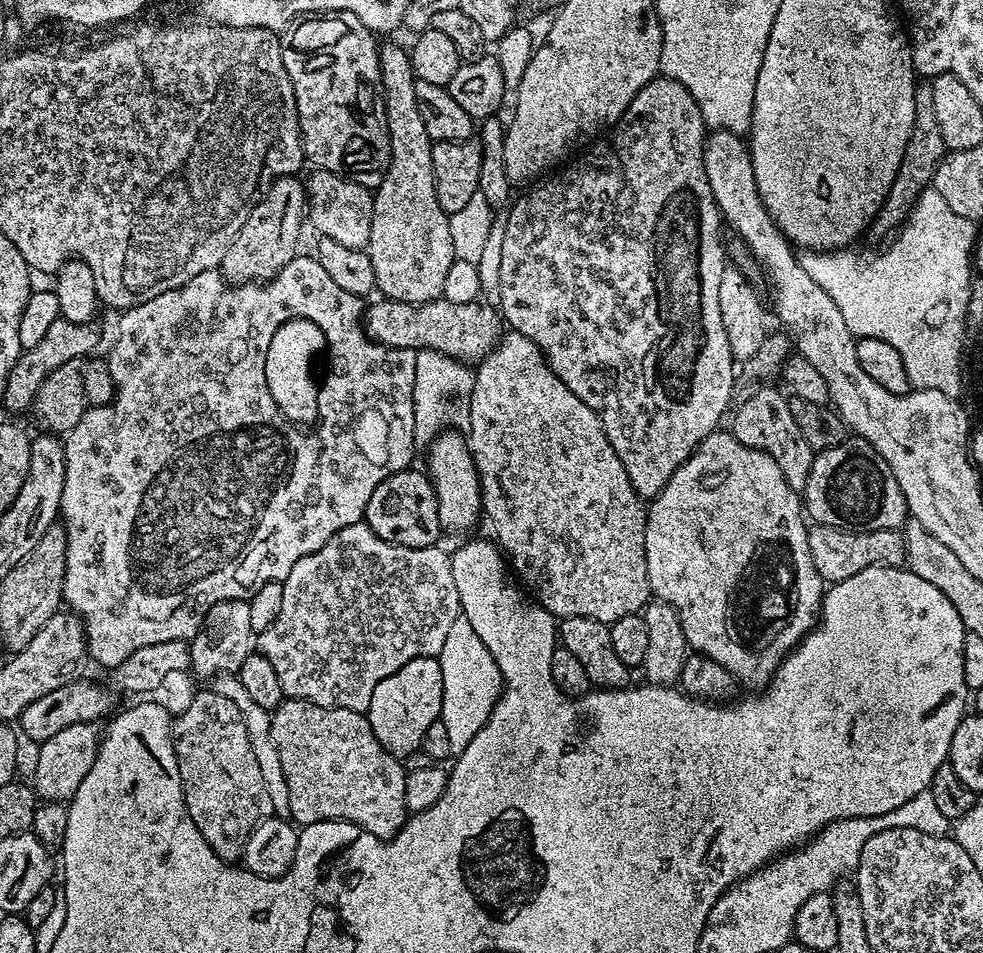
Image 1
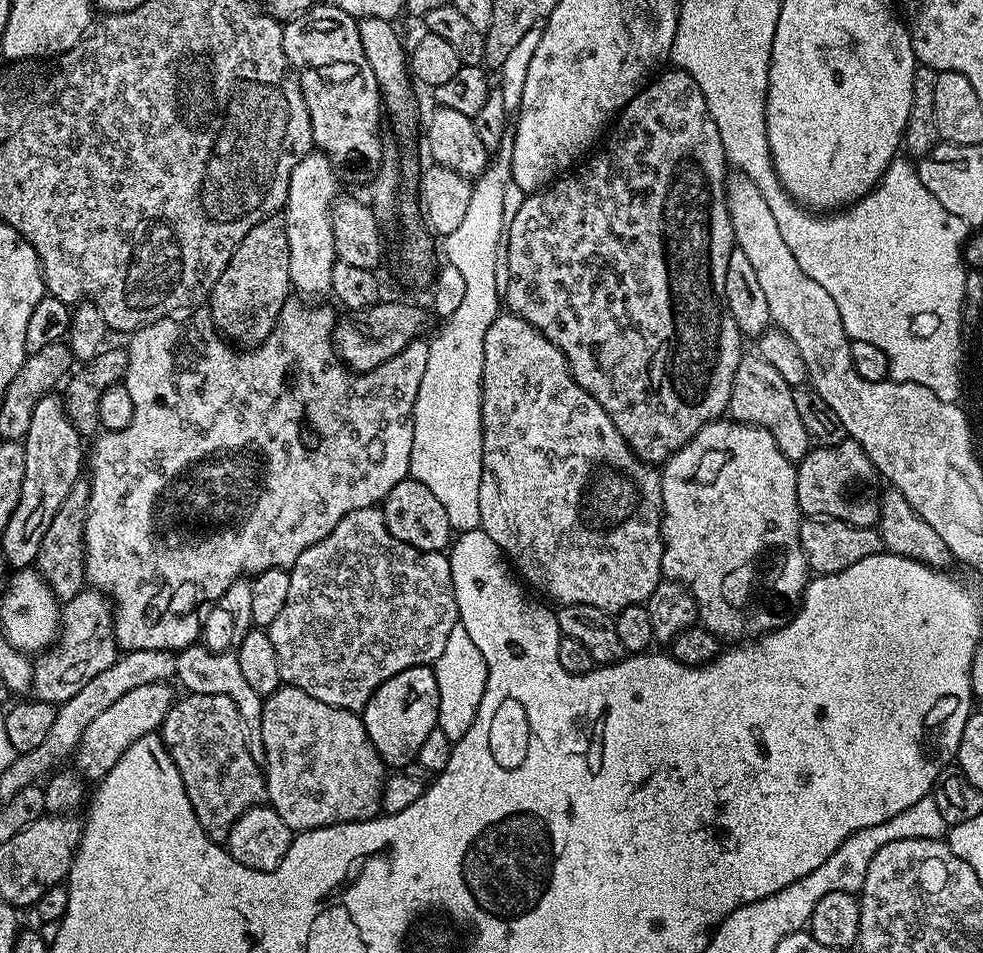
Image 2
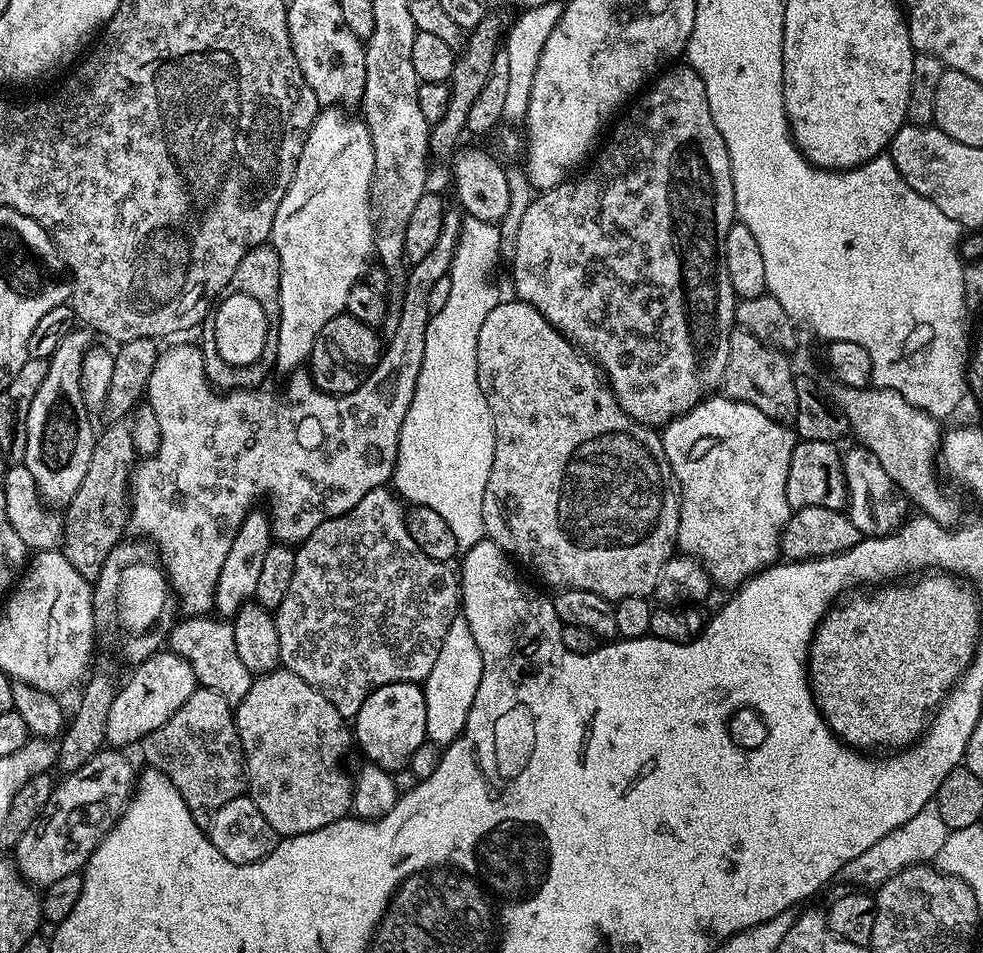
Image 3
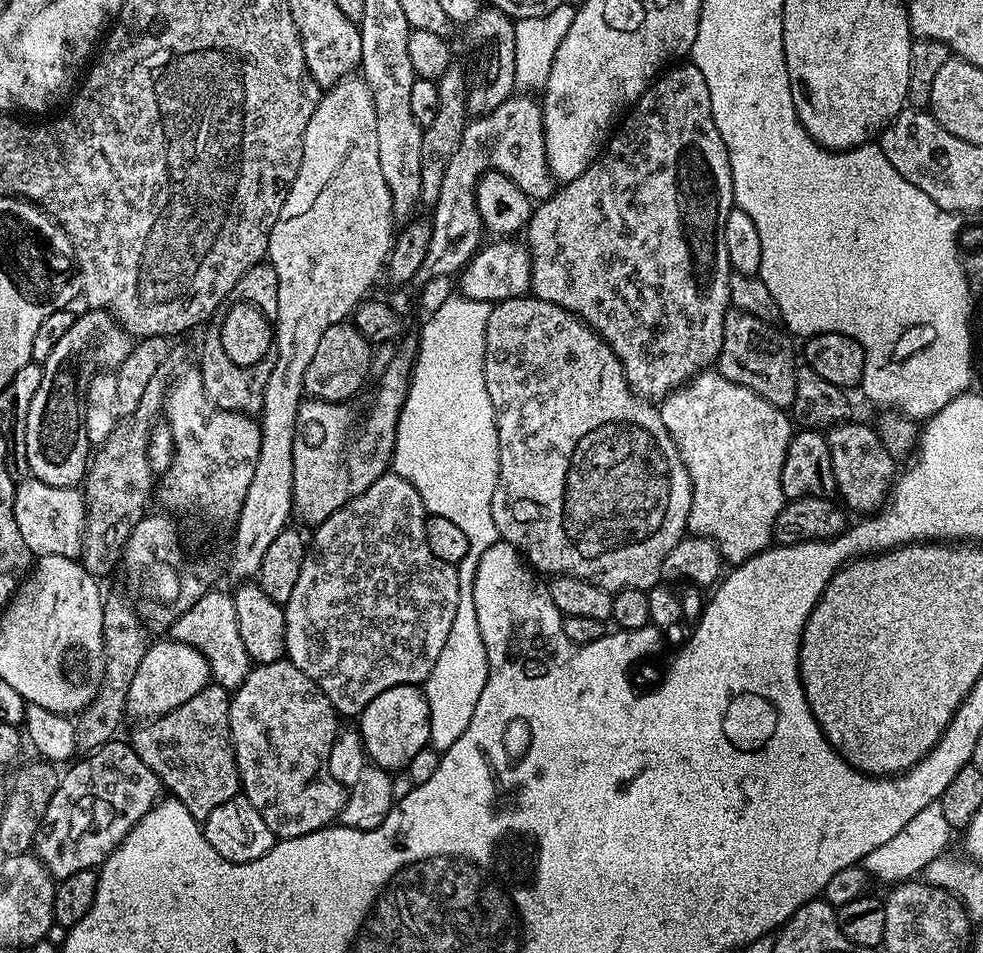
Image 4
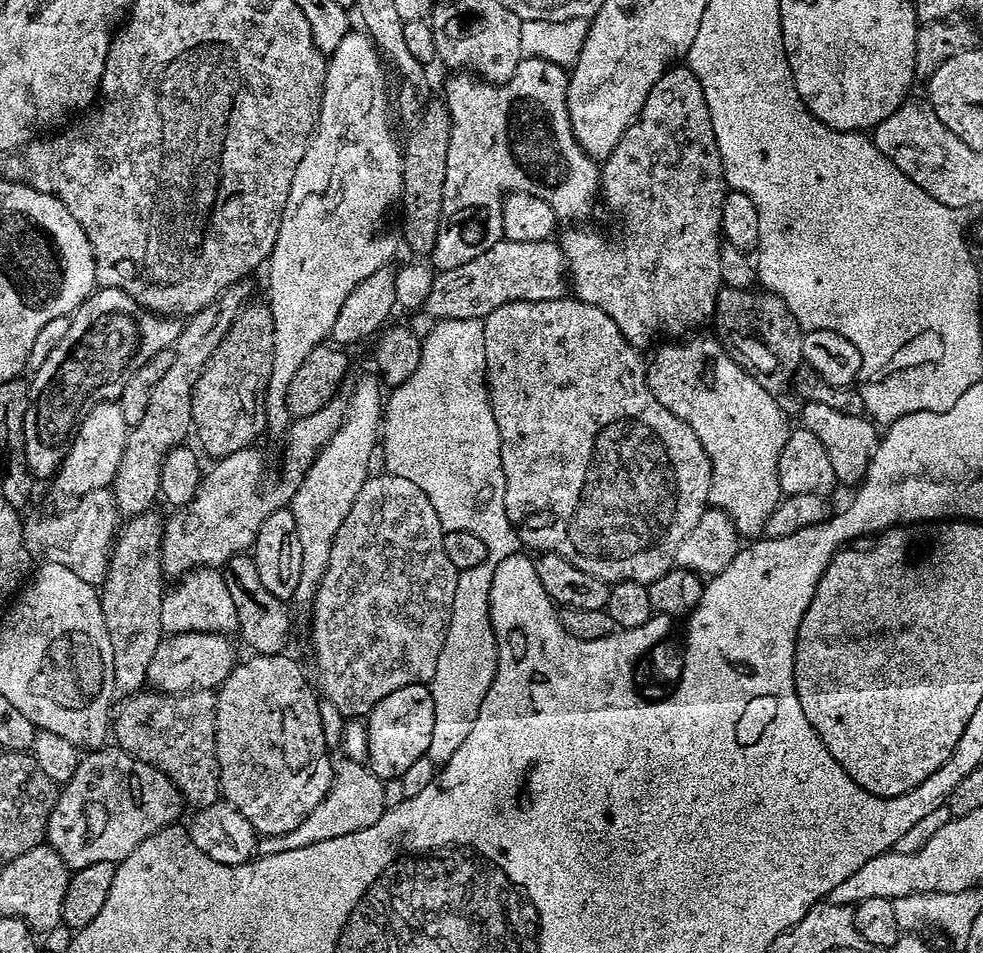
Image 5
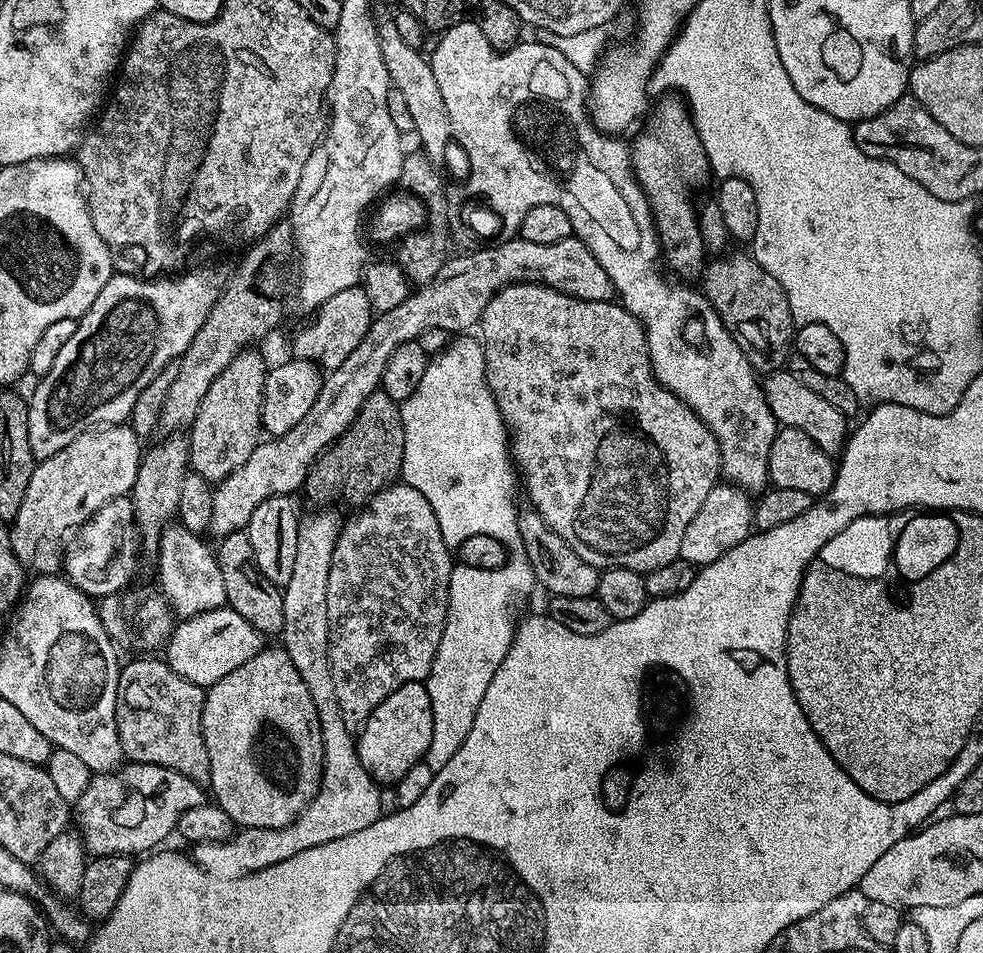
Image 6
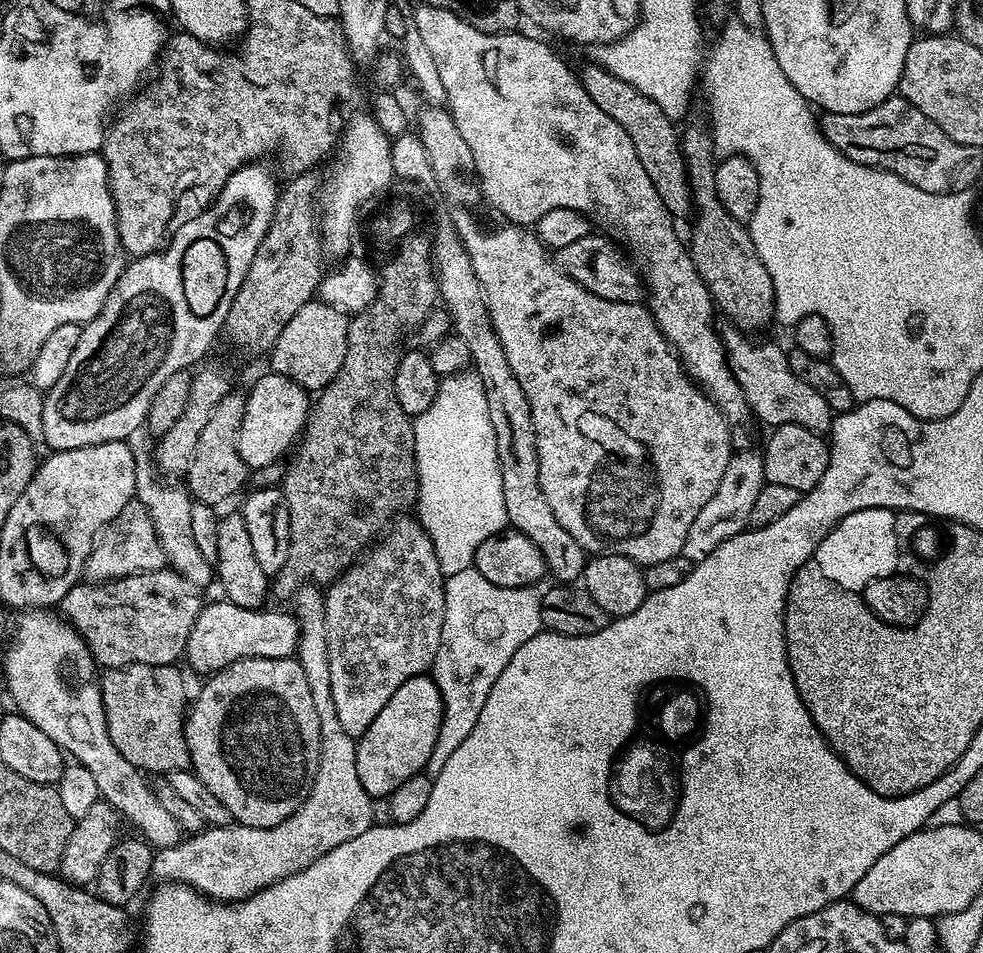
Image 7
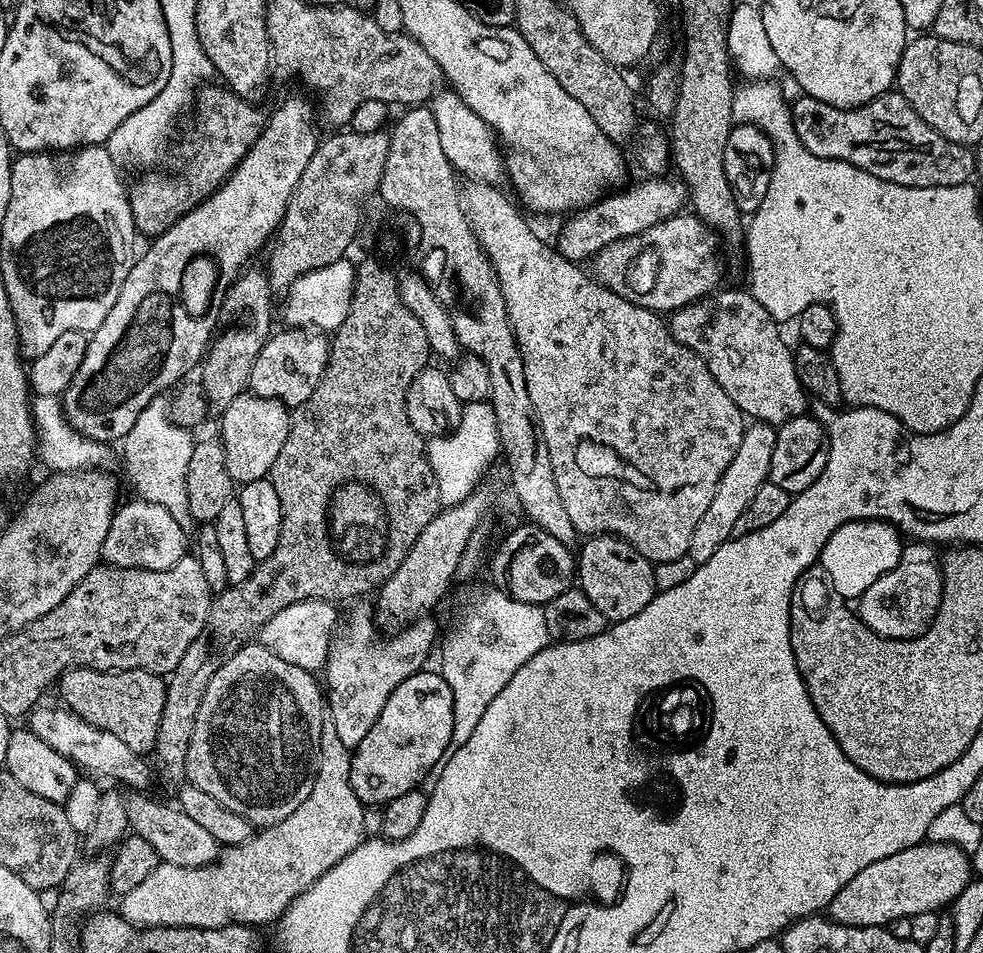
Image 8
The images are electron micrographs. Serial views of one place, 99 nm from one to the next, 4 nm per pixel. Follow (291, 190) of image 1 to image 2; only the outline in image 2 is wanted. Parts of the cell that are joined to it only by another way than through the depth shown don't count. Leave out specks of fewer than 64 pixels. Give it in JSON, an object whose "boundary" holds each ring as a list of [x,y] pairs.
{"boundary":[[[279,215],[267,216],[242,238],[226,270],[214,282],[206,297],[212,307],[210,319],[225,340],[245,349],[255,348],[272,333],[282,306],[290,298],[290,245],[286,243],[286,226]]]}

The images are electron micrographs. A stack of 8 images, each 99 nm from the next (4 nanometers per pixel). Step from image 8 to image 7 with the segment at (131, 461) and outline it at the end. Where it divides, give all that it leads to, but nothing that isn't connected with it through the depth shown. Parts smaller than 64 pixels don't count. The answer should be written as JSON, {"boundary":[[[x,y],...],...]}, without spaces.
{"boundary":[[[140,454],[136,457],[135,499],[139,500],[142,506],[146,506],[154,522],[154,530],[158,534],[158,542],[162,542],[167,567],[173,572],[182,574],[182,578],[186,578],[194,585],[205,586],[204,584],[213,583],[213,561],[202,558],[198,545],[194,543],[194,533],[190,527],[190,510],[194,501],[187,487],[183,483],[169,482],[162,478],[155,463],[149,457],[147,460],[143,454]]]}

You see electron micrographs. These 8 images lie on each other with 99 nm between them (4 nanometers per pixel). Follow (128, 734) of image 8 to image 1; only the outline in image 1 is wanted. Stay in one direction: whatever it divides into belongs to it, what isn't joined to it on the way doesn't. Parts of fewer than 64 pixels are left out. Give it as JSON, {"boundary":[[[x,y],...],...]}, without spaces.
{"boundary":[[[205,690],[200,692],[172,721],[172,741],[184,787],[184,801],[194,826],[210,842],[218,858],[236,862],[243,857],[246,838],[267,816],[273,815],[258,758],[250,750],[246,722],[230,698]]]}

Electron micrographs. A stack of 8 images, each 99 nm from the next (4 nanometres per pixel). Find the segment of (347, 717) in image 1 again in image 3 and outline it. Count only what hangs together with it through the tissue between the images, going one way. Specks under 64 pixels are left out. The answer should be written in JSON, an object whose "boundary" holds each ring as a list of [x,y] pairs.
{"boundary":[[[287,670],[268,672],[265,676],[258,676],[253,679],[246,698],[239,701],[239,704],[235,707],[234,715],[236,718],[236,729],[244,747],[247,791],[258,806],[258,810],[262,810],[262,818],[266,818],[266,822],[270,822],[270,826],[276,831],[277,837],[287,838],[297,836],[298,834],[306,834],[307,832],[317,832],[318,830],[322,830],[322,826],[330,826],[349,815],[352,806],[354,780],[351,775],[348,777],[344,773],[343,764],[344,755],[347,754],[348,747],[353,747],[354,736],[350,731],[349,721],[321,692],[314,690],[314,686],[302,682],[302,678],[298,678],[298,674],[294,674],[293,672]]]}

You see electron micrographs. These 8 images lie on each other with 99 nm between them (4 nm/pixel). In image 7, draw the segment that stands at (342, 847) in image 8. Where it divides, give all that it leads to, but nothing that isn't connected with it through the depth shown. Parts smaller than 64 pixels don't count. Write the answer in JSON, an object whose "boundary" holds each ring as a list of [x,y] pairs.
{"boundary":[[[311,582],[303,584],[296,591],[295,604],[294,615],[300,624],[295,659],[300,661],[302,674],[306,674],[306,682],[310,685],[310,695],[314,698],[314,710],[318,713],[320,731],[318,774],[310,786],[310,794],[300,803],[298,810],[294,810],[290,818],[278,822],[278,826],[259,828],[235,822],[217,824],[181,839],[180,843],[170,848],[155,849],[152,854],[152,876],[158,878],[157,881],[189,884],[201,896],[207,896],[209,900],[217,902],[245,900],[247,896],[253,896],[258,890],[290,874],[302,871],[322,854],[334,850],[334,846],[342,846],[342,842],[350,842],[350,838],[358,838],[358,834],[366,834],[366,830],[373,827],[370,806],[374,797],[366,794],[366,789],[358,779],[357,737],[346,734],[342,721],[338,718],[338,709],[334,707],[334,693],[330,691],[330,654],[326,642],[326,614],[321,589]]]}

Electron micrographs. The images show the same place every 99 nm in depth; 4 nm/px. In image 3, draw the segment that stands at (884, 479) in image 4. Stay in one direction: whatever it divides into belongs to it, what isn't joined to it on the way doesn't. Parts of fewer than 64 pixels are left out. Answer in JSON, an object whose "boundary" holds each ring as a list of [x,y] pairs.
{"boundary":[[[855,446],[844,454],[842,463],[844,476],[848,479],[848,491],[850,501],[847,503],[846,511],[848,517],[858,526],[861,537],[890,536],[904,527],[909,519],[908,508],[910,501],[899,486],[882,470],[882,462],[870,454],[870,450],[863,446]]]}

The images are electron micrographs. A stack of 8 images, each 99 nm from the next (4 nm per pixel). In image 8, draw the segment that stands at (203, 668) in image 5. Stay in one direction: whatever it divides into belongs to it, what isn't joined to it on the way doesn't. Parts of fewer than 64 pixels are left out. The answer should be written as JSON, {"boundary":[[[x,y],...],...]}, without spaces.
{"boundary":[[[303,600],[294,602],[294,606],[286,606],[286,610],[278,610],[270,622],[266,622],[258,630],[258,642],[263,648],[269,648],[278,658],[290,662],[290,666],[298,666],[313,674],[319,673],[328,663],[328,651],[332,638],[338,628],[335,603],[326,600]]]}

